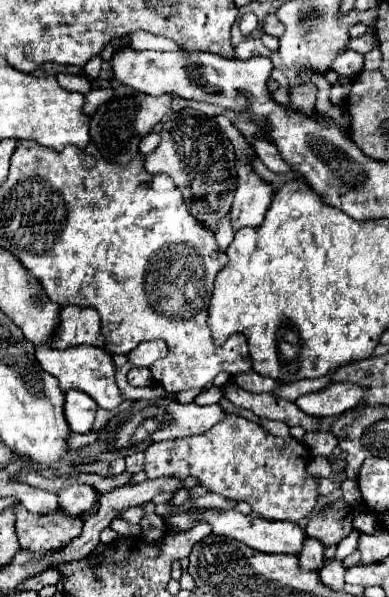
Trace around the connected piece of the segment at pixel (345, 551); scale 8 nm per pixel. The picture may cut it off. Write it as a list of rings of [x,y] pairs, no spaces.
[[[352,529],[352,533],[348,537],[344,537],[340,543],[338,543],[338,551],[336,551],[336,557],[348,557],[354,549],[356,549],[356,543],[358,543],[358,537],[360,537],[360,531],[358,529]]]

